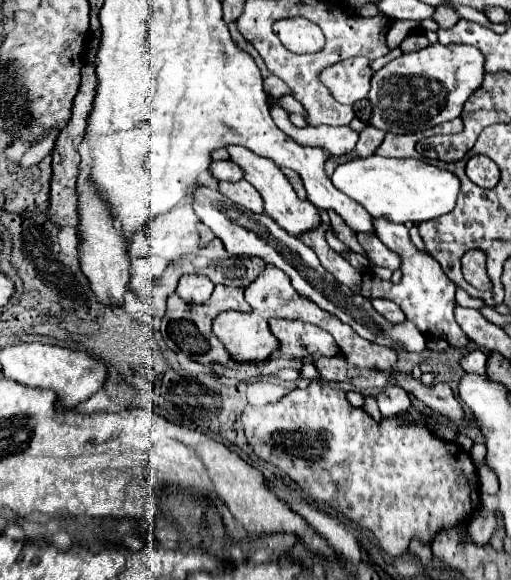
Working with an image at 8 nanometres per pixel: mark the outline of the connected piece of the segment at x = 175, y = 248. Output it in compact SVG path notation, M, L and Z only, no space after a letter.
M185 197L183 205L171 209L169 213L165 213L163 217L153 217L151 225L147 225L147 229L143 233L135 233L135 237L131 237L131 245L129 245L129 257L149 257L149 255L157 255L161 259L165 259L167 263L179 261L183 255L197 251L199 249L199 231L197 231L197 217L191 209L191 197Z

